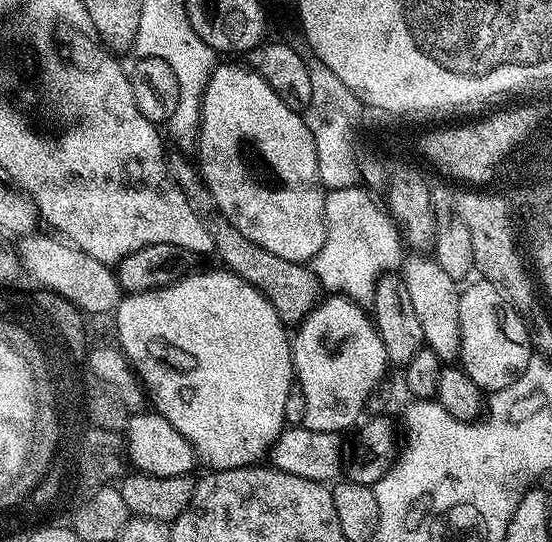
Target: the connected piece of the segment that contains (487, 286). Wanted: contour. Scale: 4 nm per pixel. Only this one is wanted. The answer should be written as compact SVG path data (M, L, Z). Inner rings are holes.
M480 279L478 283L468 283L468 288L462 289L459 298L461 350L458 363L484 393L490 394L517 382L525 366L529 366L533 359L533 349L527 325L510 300L490 281Z

